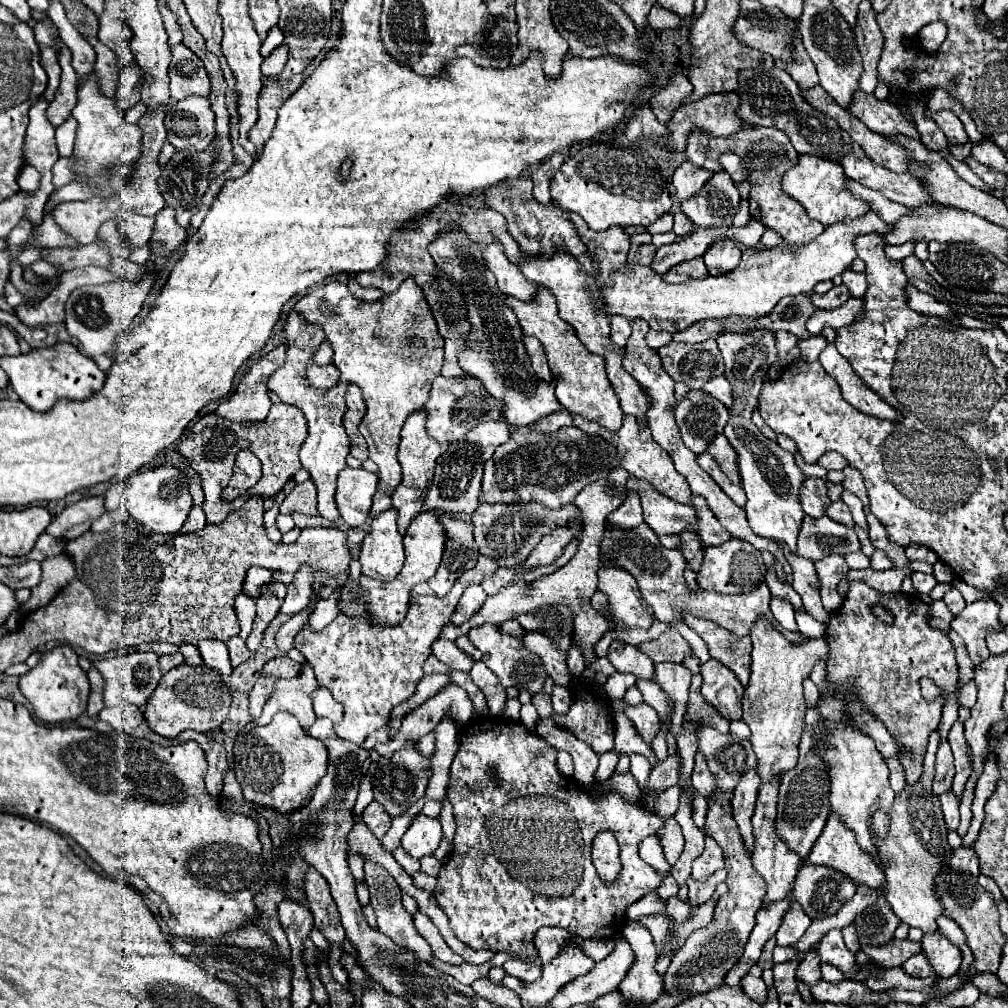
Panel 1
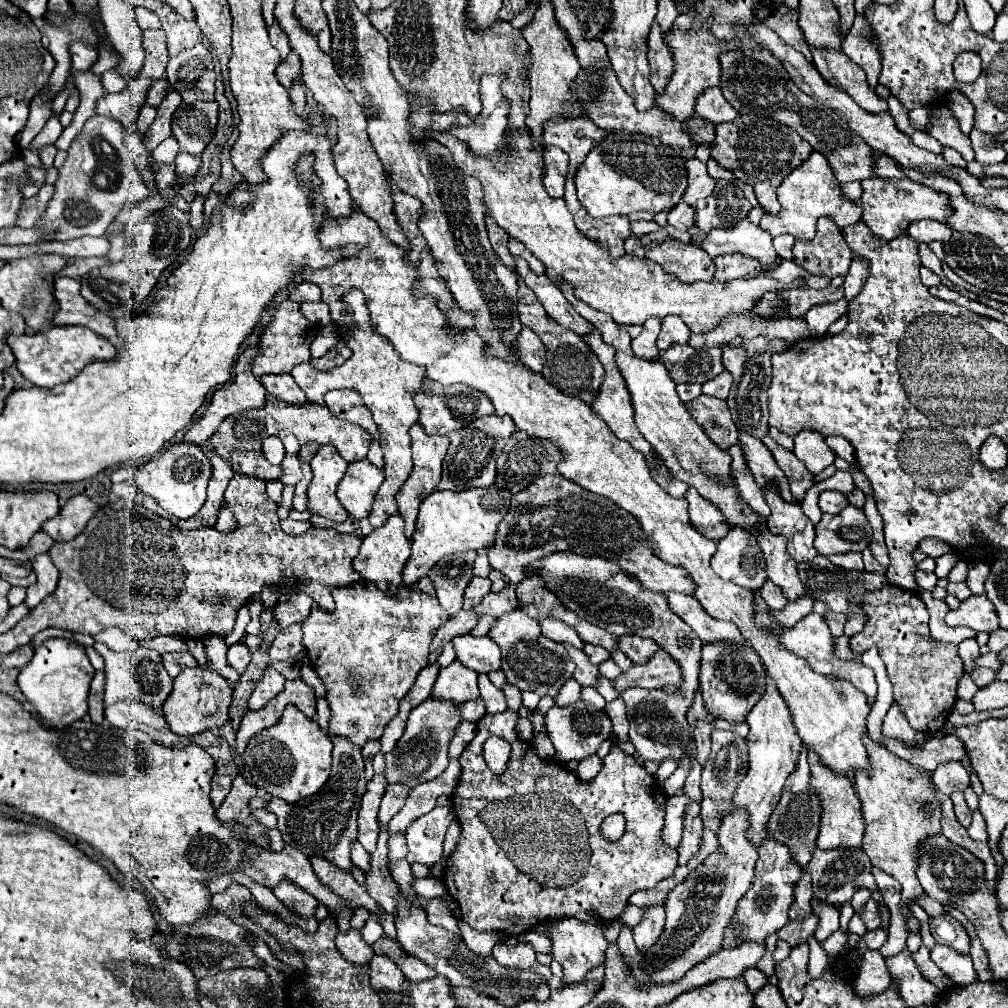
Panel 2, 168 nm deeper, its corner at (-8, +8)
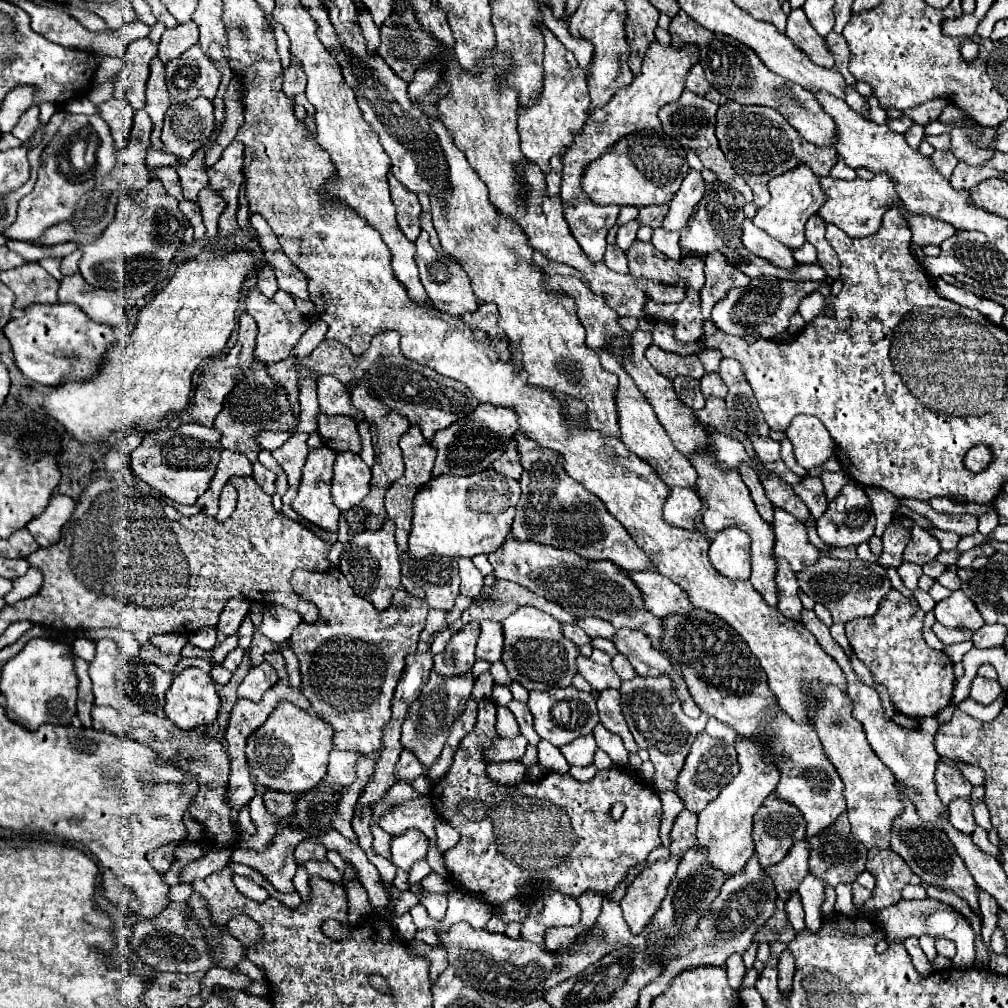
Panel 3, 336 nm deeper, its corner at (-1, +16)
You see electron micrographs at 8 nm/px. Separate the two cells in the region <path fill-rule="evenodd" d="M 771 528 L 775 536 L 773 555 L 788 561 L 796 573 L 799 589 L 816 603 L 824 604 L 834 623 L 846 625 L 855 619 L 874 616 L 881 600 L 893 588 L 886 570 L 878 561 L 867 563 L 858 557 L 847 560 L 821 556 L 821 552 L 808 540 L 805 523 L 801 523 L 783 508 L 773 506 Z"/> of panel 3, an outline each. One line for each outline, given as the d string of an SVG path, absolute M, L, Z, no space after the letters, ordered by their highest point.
M773 506L771 528L775 536L773 555L788 561L793 572L800 573L821 558L821 552L808 540L805 523L790 512Z
M822 555L815 564L810 564L800 573L796 573L799 589L816 603L828 608L834 623L846 623L863 617L874 616L879 603L892 589L884 567L876 563L867 563L859 558L835 559Z

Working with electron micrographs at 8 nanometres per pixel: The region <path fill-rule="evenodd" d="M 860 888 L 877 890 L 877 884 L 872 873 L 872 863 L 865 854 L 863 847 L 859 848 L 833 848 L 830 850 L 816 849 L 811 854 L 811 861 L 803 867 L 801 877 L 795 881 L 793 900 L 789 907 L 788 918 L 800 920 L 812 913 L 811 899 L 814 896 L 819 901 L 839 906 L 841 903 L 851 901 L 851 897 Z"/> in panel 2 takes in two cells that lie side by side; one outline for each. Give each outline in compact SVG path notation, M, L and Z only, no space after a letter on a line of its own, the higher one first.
M863 847L859 848L833 848L830 850L816 849L811 854L811 861L803 867L812 879L812 891L819 901L839 906L841 903L851 901L851 897L860 888L877 890L877 884L872 873L872 863L865 854Z
M802 870L801 877L795 881L793 900L791 907L789 907L788 918L800 920L803 917L810 916L812 913L810 901L813 895L811 876L807 871Z

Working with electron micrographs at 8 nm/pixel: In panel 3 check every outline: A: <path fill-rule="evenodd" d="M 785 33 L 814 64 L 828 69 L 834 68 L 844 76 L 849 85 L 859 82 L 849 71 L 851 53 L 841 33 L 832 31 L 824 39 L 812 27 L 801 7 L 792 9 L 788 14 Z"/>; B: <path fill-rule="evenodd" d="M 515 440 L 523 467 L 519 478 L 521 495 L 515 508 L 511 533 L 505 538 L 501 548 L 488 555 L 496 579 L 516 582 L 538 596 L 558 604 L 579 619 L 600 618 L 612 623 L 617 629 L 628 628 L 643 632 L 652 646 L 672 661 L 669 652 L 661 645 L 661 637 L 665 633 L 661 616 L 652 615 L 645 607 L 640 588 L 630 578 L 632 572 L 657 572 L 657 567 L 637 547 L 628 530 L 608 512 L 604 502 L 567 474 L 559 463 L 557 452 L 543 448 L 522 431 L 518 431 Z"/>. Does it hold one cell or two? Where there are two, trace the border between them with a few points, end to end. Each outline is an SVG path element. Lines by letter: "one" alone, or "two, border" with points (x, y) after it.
A: two, border (825, 39), (824, 44), (832, 55), (834, 67)
B: two, border (510, 533), (515, 539), (533, 540), (571, 549), (588, 559), (610, 559), (629, 574)

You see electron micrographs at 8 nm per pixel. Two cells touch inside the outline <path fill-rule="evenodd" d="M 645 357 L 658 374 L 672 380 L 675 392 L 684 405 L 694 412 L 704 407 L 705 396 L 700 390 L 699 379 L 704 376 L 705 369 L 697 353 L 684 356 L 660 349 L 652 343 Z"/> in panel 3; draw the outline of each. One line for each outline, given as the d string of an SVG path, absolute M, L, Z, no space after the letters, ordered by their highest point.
M653 344L646 350L646 360L655 368L658 374L672 380L677 376L687 376L689 379L700 379L705 369L697 353L687 356L675 354L672 351L660 349Z
M677 376L672 379L676 394L682 399L684 405L694 412L701 410L705 405L705 396L703 396L699 379L689 379L687 376Z

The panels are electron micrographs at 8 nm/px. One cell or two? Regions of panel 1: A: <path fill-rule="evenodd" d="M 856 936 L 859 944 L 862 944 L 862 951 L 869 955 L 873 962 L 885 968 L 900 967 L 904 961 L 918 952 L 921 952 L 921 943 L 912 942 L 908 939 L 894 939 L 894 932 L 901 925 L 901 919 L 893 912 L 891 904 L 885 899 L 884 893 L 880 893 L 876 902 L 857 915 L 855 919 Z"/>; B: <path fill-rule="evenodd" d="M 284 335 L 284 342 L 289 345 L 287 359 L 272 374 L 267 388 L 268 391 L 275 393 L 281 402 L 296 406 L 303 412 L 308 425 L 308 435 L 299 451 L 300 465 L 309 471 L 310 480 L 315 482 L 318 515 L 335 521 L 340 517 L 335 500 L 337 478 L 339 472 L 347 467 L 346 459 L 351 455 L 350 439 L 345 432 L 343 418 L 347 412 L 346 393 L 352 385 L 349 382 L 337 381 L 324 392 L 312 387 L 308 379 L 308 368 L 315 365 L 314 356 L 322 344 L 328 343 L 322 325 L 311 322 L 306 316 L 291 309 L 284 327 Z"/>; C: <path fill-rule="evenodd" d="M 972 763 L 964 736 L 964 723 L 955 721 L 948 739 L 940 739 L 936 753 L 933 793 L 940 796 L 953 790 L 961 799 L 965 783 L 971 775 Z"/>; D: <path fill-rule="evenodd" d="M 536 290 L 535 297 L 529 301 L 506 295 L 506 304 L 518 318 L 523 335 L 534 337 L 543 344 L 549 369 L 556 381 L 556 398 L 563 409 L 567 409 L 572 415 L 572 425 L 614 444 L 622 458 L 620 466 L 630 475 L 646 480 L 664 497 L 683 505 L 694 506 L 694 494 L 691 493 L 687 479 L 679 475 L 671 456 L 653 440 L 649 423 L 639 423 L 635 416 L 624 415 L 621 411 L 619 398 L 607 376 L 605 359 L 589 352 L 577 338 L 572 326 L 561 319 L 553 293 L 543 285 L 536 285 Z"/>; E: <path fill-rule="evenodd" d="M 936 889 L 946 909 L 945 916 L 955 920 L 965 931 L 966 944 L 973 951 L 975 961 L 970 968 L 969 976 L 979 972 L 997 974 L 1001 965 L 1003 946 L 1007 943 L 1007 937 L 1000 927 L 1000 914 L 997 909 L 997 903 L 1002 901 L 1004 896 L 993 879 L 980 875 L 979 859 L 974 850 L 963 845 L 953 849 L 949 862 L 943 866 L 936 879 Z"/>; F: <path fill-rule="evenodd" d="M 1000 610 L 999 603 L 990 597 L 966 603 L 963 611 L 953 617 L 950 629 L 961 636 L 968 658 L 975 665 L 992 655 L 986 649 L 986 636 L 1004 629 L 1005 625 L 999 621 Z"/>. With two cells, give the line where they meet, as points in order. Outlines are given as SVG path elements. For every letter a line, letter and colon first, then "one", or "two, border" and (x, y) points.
A: two, border (893, 939), (891, 938), (883, 945), (876, 946), (870, 944), (862, 947)
B: one
C: two, border (948, 739), (955, 768), (951, 782), (952, 788)
D: two, border (623, 414), (621, 425), (616, 430), (604, 427), (598, 421), (579, 413), (572, 415)
E: two, border (980, 875), (977, 878), (979, 883), (996, 903)
F: one

